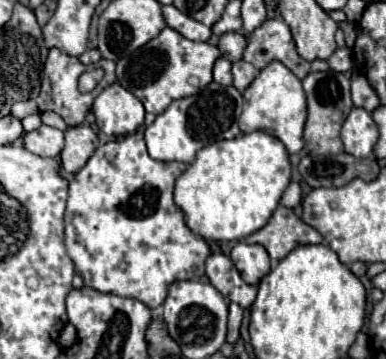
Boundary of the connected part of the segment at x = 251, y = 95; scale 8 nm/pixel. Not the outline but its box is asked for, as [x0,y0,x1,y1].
[240,63,306,153]

